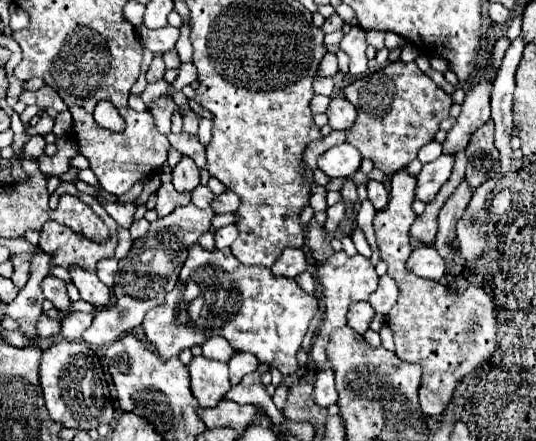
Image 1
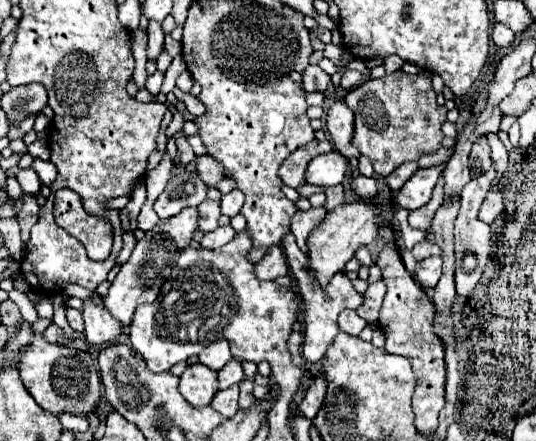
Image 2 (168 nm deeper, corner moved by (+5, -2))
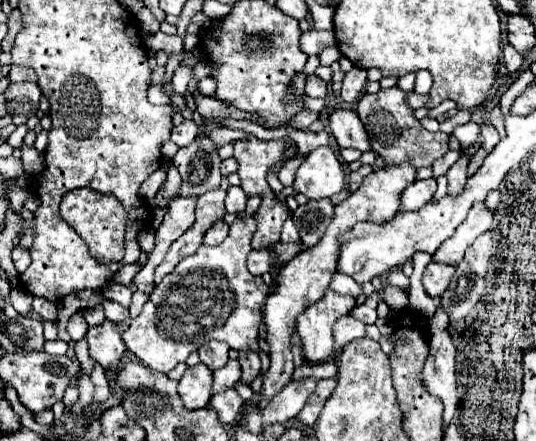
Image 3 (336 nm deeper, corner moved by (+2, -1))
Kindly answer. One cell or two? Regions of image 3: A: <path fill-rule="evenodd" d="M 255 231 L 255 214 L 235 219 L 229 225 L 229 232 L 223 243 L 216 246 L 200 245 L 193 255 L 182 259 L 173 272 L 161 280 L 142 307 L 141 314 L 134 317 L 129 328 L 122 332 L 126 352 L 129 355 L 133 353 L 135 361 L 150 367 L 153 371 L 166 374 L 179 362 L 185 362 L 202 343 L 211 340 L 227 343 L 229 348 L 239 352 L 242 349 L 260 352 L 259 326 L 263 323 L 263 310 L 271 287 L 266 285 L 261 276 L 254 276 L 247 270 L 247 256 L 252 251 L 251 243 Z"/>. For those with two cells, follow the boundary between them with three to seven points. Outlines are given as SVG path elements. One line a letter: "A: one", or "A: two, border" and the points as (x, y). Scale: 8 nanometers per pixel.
A: one

